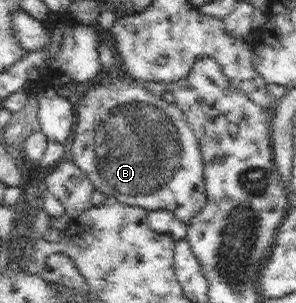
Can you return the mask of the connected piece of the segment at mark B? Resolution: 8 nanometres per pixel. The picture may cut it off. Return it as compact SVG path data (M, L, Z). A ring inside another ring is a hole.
M122 69L116 71L110 71L105 73L99 79L93 82L93 85L86 87L86 96L81 98L80 104L74 107L76 126L72 131L72 162L76 164L84 173L88 175L88 178L92 181L92 184L96 190L99 190L106 194L106 196L113 196L125 205L136 205L145 208L147 211L157 211L158 209L164 209L168 212L172 212L178 221L183 221L186 224L190 224L194 215L204 208L206 204L207 194L205 193L205 180L204 180L204 164L201 149L198 144L198 139L194 135L194 131L190 129L188 120L181 108L178 108L176 104L168 104L166 100L161 97L153 95L145 88L144 81L136 81L125 75Z

